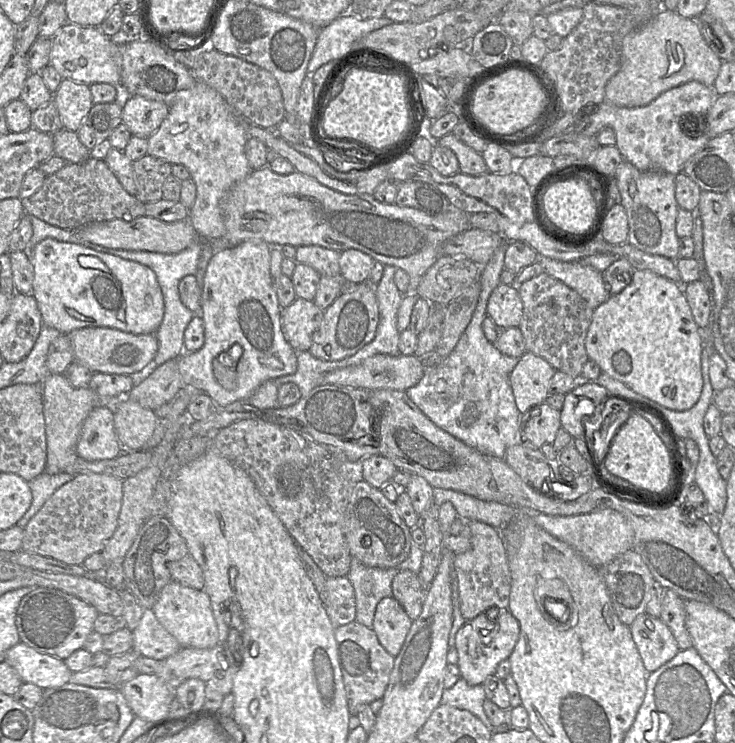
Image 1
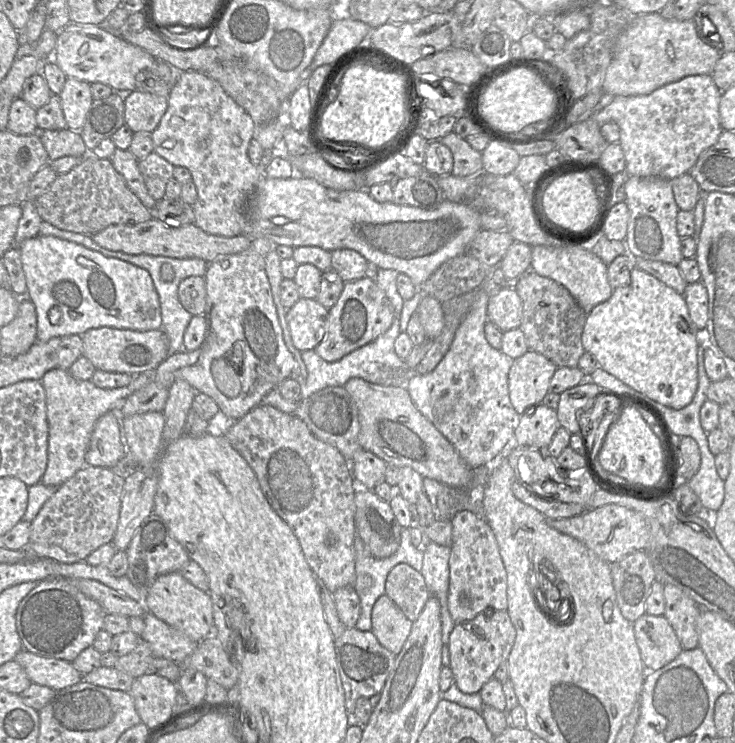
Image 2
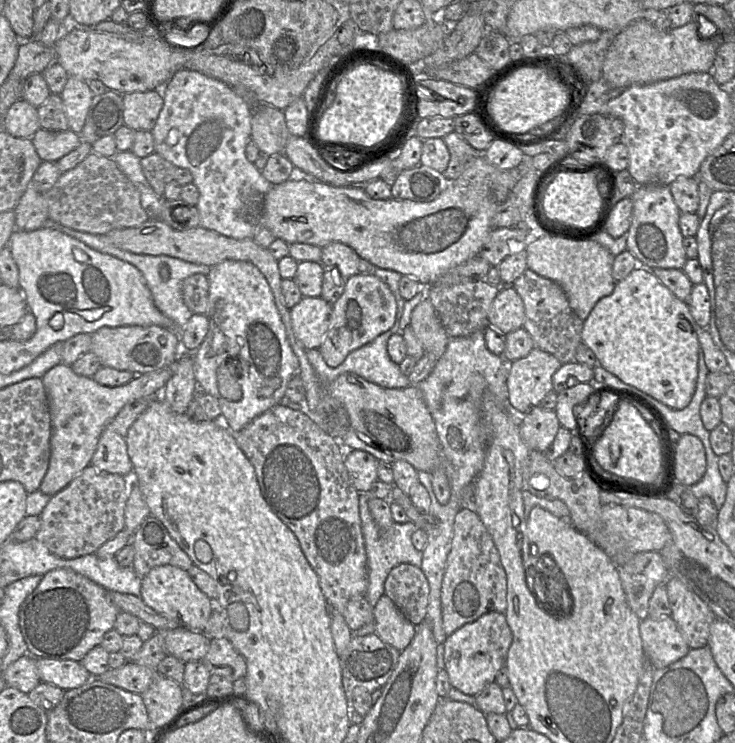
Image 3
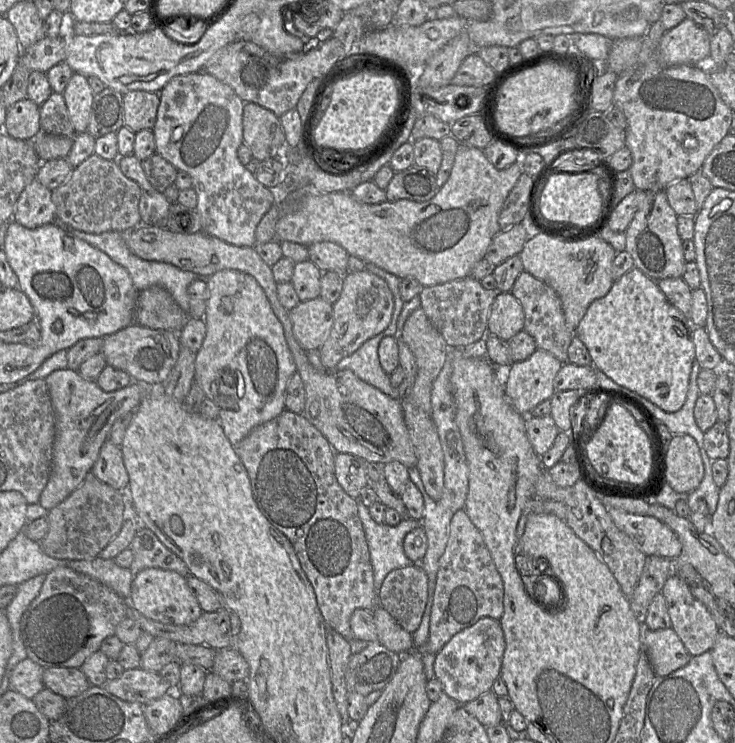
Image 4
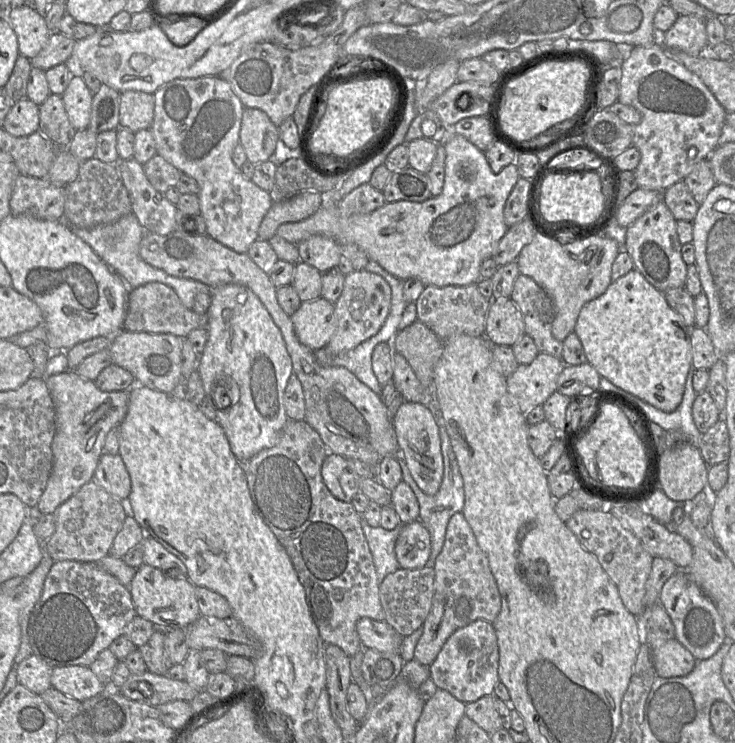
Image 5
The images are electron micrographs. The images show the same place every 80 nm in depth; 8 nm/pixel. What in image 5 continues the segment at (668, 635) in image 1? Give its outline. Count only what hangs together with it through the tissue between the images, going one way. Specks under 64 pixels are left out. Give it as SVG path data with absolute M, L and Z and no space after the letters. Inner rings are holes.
M676 638L650 648L653 666L659 677L685 676L695 666L693 655Z

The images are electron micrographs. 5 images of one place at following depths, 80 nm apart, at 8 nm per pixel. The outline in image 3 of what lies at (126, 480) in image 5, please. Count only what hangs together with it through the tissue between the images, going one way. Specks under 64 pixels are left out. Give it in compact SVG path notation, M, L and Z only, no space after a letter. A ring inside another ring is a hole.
M112 423L103 430L91 464L98 470L121 476L132 471L125 438L112 428Z

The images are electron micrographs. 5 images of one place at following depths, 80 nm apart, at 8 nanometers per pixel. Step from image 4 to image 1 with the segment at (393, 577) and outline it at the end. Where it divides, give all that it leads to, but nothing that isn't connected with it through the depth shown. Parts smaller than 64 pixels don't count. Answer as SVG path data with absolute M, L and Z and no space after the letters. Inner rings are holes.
M399 570L391 586L392 597L399 602L412 621L416 620L422 611L427 591L418 574L410 570Z

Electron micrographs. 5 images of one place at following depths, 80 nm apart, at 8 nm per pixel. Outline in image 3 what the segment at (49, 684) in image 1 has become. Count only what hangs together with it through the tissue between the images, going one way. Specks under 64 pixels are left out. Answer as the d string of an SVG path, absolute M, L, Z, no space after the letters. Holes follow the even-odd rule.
M37 658L36 666L41 682L53 684L64 691L78 688L93 679L80 662L73 660Z

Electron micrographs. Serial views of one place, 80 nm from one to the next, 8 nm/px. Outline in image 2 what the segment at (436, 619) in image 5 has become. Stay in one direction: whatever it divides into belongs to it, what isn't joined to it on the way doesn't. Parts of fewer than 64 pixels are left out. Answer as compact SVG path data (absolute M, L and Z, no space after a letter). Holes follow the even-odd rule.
M474 509L457 512L451 523L448 608L453 621L470 621L486 609L507 610L507 572L492 528L482 513Z

